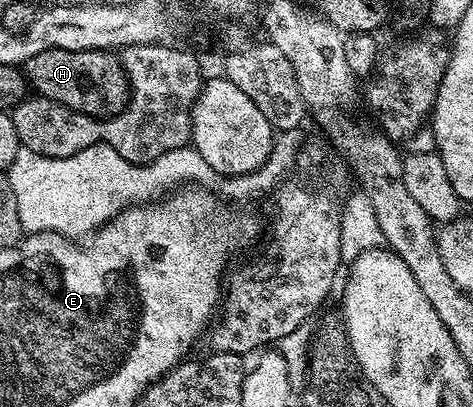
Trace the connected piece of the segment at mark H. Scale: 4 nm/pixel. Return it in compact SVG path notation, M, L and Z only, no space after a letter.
M104 49L40 51L24 64L24 76L35 94L52 99L77 113L99 119L119 114L130 102L130 81L121 60Z

